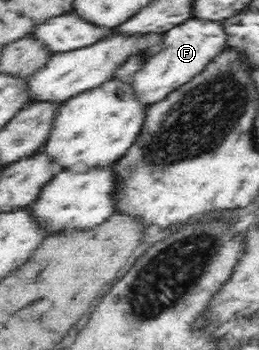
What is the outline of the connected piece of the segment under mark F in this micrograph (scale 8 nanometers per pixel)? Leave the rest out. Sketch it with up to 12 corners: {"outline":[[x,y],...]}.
{"outline":[[219,19],[170,27],[132,77],[140,101],[162,100],[222,49]]}

